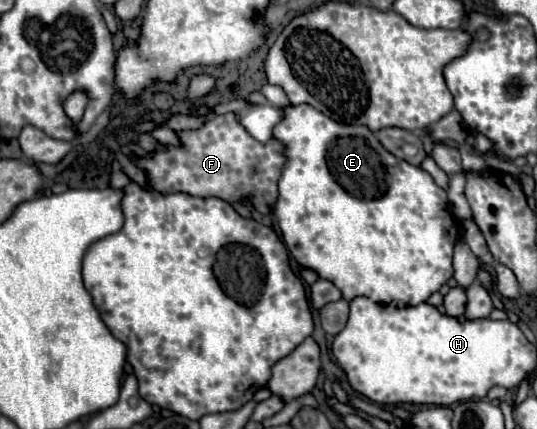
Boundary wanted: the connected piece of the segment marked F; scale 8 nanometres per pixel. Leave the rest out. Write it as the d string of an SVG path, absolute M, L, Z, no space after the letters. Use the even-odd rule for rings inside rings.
M233 112L225 116L215 116L203 128L187 130L187 132L181 132L179 136L181 136L183 146L167 146L165 152L155 152L155 158L139 160L139 166L147 172L149 184L157 192L161 194L189 192L191 196L217 196L225 202L233 202L233 200L249 196L261 214L271 212L271 204L277 198L279 170L283 166L283 146L279 146L279 142L275 140L269 140L267 144L257 142L255 138L247 134L247 130L243 130L243 126L239 126L239 120Z

